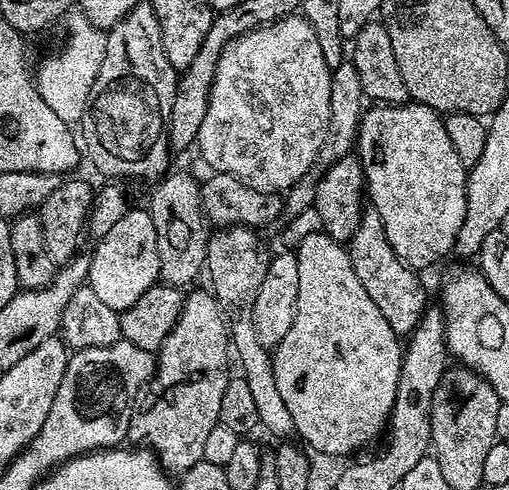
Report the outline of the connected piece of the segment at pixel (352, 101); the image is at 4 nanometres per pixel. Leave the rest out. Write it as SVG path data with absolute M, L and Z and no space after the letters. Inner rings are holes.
M350 62L339 64L337 68L332 69L332 81L330 82L330 122L328 123L328 133L322 142L322 146L318 150L316 160L310 166L310 170L306 174L302 174L302 178L298 178L298 182L294 182L291 188L287 189L286 195L282 200L282 212L287 216L300 216L304 211L311 209L316 203L316 191L318 190L318 182L326 174L326 170L330 170L330 166L334 166L334 162L338 162L342 158L346 158L357 147L358 133L360 130L360 118L366 111L366 97L362 90L362 81L358 78L358 70L354 70L354 66Z

